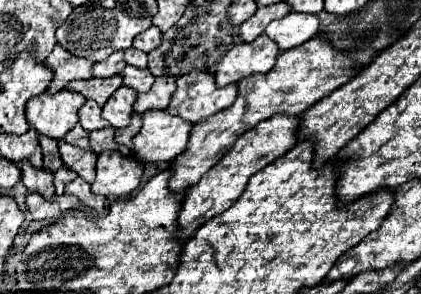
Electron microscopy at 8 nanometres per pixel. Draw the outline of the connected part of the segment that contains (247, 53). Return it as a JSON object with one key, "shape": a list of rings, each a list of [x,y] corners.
{"shape":[[[265,34],[249,44],[233,46],[217,64],[217,86],[237,84],[241,78],[251,74],[265,74],[275,66],[277,54],[279,46]]]}

